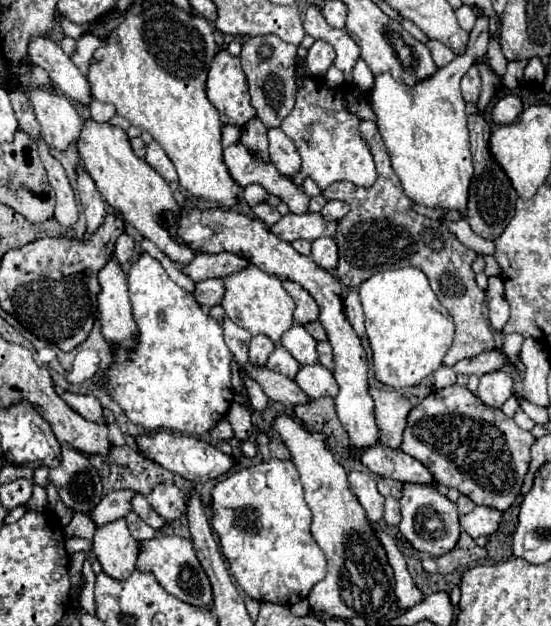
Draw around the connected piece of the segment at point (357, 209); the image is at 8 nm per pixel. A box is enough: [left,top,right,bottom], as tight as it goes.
[323,120,495,366]

